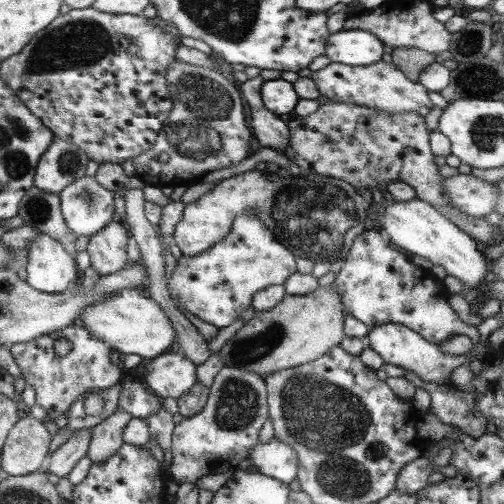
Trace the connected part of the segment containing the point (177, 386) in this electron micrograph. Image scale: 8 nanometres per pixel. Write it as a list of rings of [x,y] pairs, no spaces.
[[[181,352],[161,353],[146,366],[140,381],[160,400],[177,399],[197,381],[196,366]]]

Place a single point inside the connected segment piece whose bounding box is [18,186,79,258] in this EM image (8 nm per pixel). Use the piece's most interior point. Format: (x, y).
(43, 210)

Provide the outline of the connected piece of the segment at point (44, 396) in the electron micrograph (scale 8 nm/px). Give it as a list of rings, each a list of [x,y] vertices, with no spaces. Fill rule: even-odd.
[[[80,323],[56,330],[31,342],[12,345],[10,349],[24,380],[34,389],[36,403],[53,421],[69,412],[74,403],[84,399],[88,394],[119,385],[127,376],[121,364],[115,365],[111,362],[112,347],[100,338],[93,338],[89,329]],[[59,338],[65,338],[73,344],[71,351],[63,357],[57,356],[53,350],[53,344]]]

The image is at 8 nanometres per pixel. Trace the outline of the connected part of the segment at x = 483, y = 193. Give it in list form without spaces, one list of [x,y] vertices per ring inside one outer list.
[[[458,173],[445,179],[445,195],[456,210],[469,218],[482,218],[494,211],[495,200],[499,198],[495,184],[477,179],[471,173]]]

